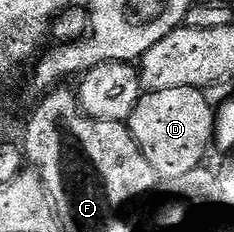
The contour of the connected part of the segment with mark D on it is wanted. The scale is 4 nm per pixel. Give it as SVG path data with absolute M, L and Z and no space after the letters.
M181 86L146 91L125 125L141 152L145 152L145 160L153 164L156 175L166 180L189 172L189 168L204 161L203 153L215 137L215 115L216 111L207 103L207 94L200 87Z

